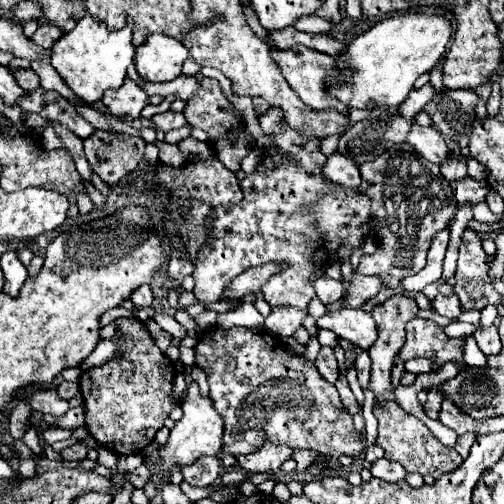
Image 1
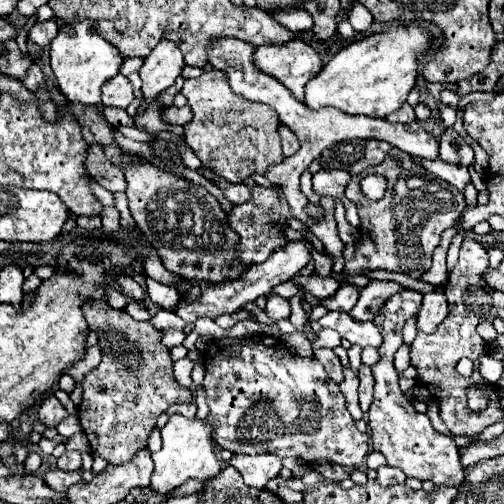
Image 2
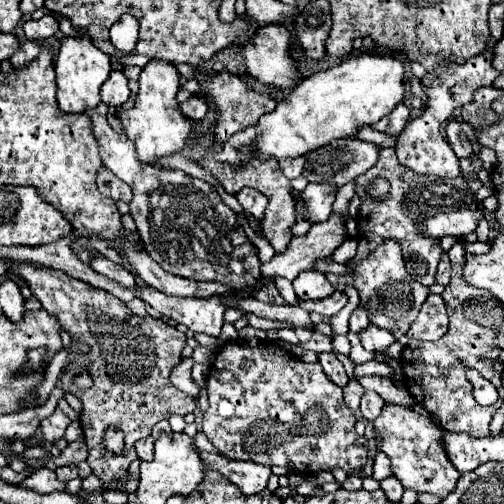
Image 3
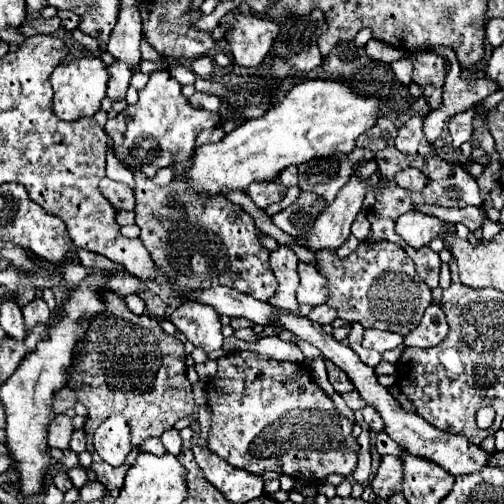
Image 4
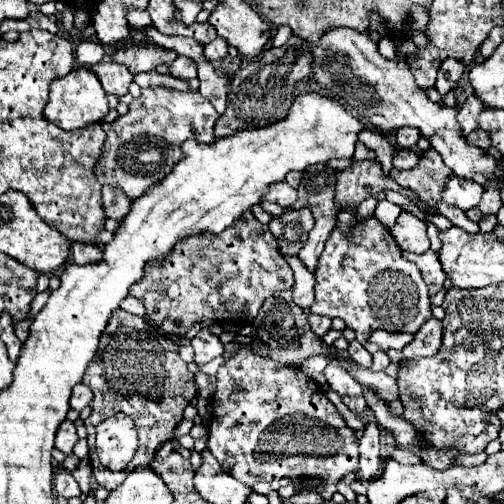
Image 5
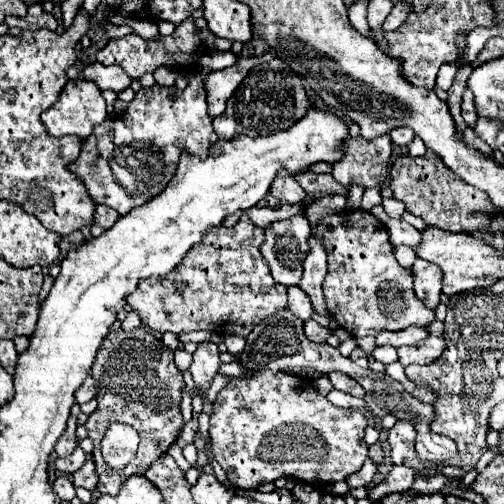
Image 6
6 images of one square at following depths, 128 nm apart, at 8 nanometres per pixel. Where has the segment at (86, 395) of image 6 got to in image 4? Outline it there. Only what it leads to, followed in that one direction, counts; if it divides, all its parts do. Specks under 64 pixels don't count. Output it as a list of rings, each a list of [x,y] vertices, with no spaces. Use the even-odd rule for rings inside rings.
[[[62,388],[60,392],[56,392],[56,396],[54,396],[52,402],[54,402],[54,412],[62,414],[68,408],[74,408],[74,404],[78,402],[78,398],[76,398],[76,392],[72,388]]]

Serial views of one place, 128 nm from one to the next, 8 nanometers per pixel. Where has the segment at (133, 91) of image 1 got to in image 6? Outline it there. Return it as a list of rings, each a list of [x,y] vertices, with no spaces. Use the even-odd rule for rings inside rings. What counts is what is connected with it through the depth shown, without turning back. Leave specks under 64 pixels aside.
[[[100,62],[86,64],[86,68],[82,70],[82,78],[92,80],[100,90],[114,90],[116,94],[122,92],[124,88],[128,88],[132,82],[132,80],[128,80],[128,76],[124,76],[124,72],[120,68],[104,66]]]

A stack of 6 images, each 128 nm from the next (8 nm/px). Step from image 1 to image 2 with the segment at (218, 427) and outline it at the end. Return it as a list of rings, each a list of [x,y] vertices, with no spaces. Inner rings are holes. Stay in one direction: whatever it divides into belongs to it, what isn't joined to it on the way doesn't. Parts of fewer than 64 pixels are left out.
[[[172,414],[168,424],[160,432],[162,450],[158,454],[152,454],[154,472],[150,478],[150,488],[158,496],[166,496],[170,490],[182,486],[190,478],[206,480],[208,476],[216,476],[216,472],[220,472],[220,462],[212,448],[212,426],[206,420],[188,420],[182,414]]]

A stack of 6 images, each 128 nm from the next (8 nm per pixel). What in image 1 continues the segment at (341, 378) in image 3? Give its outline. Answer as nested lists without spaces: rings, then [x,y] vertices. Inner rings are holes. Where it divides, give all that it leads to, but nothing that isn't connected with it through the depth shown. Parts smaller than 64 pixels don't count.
[[[322,346],[322,350],[316,356],[316,366],[318,366],[318,372],[328,382],[336,382],[338,380],[338,364],[336,364],[336,356],[334,356],[332,348]]]

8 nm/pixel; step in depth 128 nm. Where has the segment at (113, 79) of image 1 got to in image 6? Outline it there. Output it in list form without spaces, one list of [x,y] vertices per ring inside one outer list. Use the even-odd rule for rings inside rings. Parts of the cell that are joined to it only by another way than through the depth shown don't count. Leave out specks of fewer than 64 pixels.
[[[68,80],[66,86],[60,92],[60,98],[56,104],[52,104],[44,114],[42,114],[42,124],[46,126],[46,132],[50,136],[78,136],[80,140],[86,140],[92,132],[94,126],[102,124],[106,120],[106,102],[100,94],[100,88],[92,84],[90,80]]]

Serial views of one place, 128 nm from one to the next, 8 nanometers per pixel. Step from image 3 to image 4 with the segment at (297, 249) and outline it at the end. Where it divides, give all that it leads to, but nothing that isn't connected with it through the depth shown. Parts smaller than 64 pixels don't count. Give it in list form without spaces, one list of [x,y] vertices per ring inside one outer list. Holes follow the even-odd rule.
[[[352,174],[348,184],[336,194],[334,202],[326,206],[324,212],[316,218],[312,232],[298,242],[302,246],[308,244],[314,252],[324,248],[332,248],[332,250],[340,248],[344,240],[350,236],[350,226],[362,208],[362,200],[366,192],[368,192],[368,180]]]

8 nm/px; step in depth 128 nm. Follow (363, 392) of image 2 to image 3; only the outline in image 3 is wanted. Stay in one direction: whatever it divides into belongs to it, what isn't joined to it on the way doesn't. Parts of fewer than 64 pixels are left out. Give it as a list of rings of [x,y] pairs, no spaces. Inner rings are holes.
[[[366,392],[366,394],[362,396],[360,408],[362,408],[362,416],[364,416],[366,420],[374,422],[374,420],[380,416],[382,406],[384,406],[384,400],[382,400],[376,392]]]

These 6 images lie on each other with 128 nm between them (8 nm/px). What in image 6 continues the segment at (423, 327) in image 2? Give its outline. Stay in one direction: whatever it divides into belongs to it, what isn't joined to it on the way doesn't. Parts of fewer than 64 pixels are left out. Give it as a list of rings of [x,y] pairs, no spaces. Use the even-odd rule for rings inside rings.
[[[430,334],[428,340],[422,340],[416,346],[398,348],[398,362],[402,366],[408,366],[408,364],[432,364],[442,356],[444,348],[446,348],[446,342],[442,338]]]

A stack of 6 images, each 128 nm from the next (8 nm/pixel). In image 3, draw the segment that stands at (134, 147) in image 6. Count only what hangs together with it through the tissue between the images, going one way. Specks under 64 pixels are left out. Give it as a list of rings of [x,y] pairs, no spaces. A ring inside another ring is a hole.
[[[150,60],[140,74],[140,90],[130,110],[118,110],[116,118],[126,128],[126,136],[136,144],[136,156],[142,164],[154,166],[160,158],[172,156],[186,146],[186,140],[194,128],[194,120],[182,114],[176,94],[180,88],[180,76],[172,62]]]

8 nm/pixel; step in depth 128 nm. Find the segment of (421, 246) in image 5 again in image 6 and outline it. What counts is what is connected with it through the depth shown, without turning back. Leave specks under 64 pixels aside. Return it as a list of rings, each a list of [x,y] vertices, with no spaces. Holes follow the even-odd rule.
[[[388,220],[386,230],[388,230],[390,242],[394,246],[404,244],[404,246],[416,248],[416,244],[420,244],[420,232],[414,226],[410,226],[408,222],[404,222],[404,220]]]

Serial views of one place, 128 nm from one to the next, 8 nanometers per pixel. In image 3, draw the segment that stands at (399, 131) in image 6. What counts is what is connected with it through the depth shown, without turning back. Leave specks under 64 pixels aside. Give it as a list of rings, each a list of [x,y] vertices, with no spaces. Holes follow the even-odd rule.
[[[492,50],[482,52],[480,56],[474,56],[468,60],[468,64],[446,64],[444,70],[432,70],[422,76],[422,90],[426,92],[428,100],[424,106],[424,112],[410,120],[402,134],[398,136],[396,144],[396,156],[400,164],[412,168],[416,174],[434,174],[442,178],[456,178],[460,174],[458,158],[452,152],[450,144],[444,140],[440,132],[440,124],[448,122],[454,108],[464,106],[466,102],[472,100],[474,92],[482,86],[492,86],[494,78],[500,76],[502,72],[496,72],[492,68]]]

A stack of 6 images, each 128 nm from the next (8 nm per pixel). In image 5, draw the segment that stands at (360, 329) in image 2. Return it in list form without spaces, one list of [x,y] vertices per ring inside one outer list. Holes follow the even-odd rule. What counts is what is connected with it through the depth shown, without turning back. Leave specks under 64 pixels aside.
[[[376,330],[372,332],[368,344],[366,344],[366,350],[370,354],[378,352],[378,350],[390,350],[390,348],[396,348],[396,350],[402,350],[406,344],[410,344],[414,340],[414,334],[404,334],[404,332],[388,332],[388,330]]]

